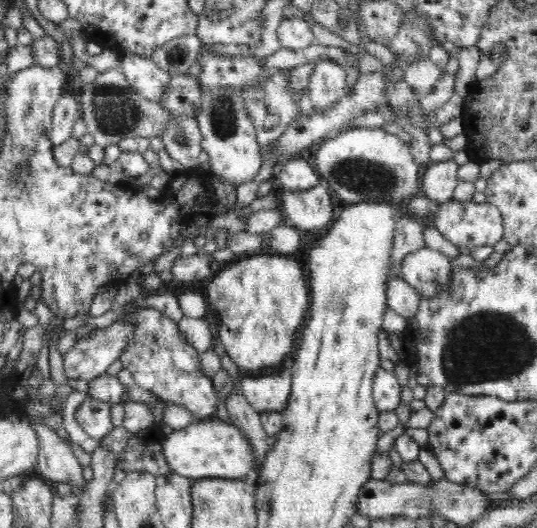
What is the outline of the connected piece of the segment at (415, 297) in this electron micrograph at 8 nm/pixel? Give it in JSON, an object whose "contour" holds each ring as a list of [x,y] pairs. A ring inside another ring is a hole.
{"contour":[[[401,277],[389,279],[386,292],[388,308],[394,310],[407,322],[419,310],[419,300],[421,298],[420,293],[413,286],[404,282]]]}

